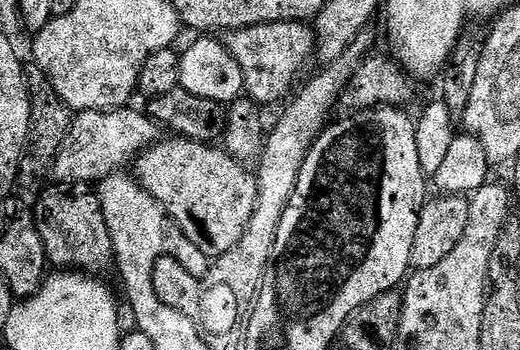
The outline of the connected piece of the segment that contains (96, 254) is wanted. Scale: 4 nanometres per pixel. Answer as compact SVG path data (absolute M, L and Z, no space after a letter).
M55 182L38 197L39 205L33 211L33 219L41 234L41 242L47 251L48 261L59 270L82 270L87 274L99 274L115 262L113 238L102 213L98 191L91 184L65 184Z

